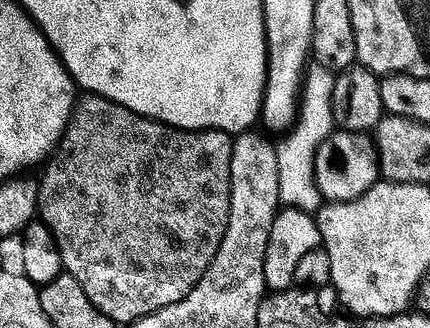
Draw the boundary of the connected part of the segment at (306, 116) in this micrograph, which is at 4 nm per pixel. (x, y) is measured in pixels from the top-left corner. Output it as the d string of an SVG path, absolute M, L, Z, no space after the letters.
M312 73L305 78L297 120L284 137L286 139L277 144L281 204L308 214L315 214L324 203L316 183L315 159L319 147L335 132L337 124L332 103L335 78L330 75L322 77L324 79Z

